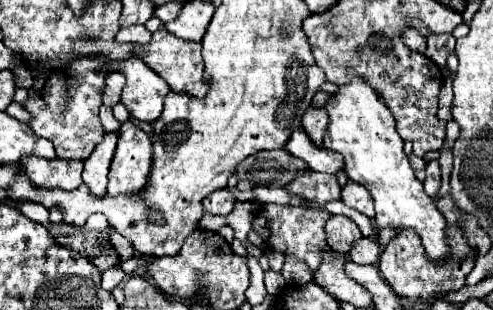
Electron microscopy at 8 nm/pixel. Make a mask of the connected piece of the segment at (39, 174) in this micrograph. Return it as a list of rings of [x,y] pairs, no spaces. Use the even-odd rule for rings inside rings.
[[[36,156],[22,158],[20,174],[36,188],[62,188],[76,190],[82,184],[82,160],[42,160]]]

